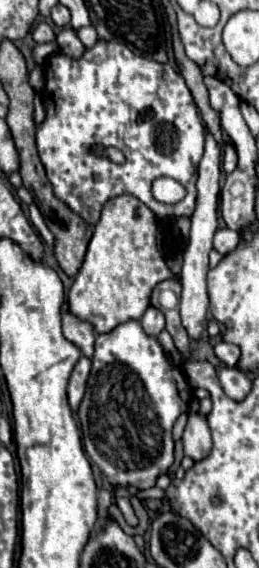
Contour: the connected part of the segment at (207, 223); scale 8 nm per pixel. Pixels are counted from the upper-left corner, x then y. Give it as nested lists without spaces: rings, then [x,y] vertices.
[[[206,130],[206,146],[204,156],[198,164],[198,198],[196,198],[196,212],[192,214],[192,228],[190,228],[190,240],[184,250],[184,266],[180,274],[182,282],[182,294],[180,294],[180,316],[182,324],[188,330],[190,338],[200,338],[206,324],[206,312],[208,312],[208,292],[206,292],[206,274],[208,274],[208,254],[212,250],[212,238],[218,230],[218,194],[220,194],[220,158],[222,148],[214,140],[214,136]]]

